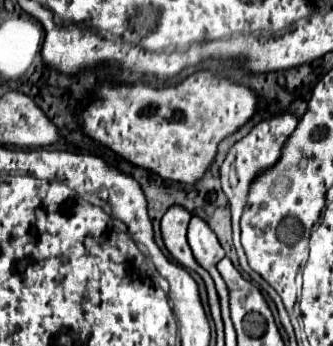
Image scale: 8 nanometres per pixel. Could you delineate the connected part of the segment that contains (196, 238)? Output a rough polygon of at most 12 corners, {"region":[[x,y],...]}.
{"region":[[203,219],[189,223],[195,261],[211,277],[225,257],[221,243]]}

